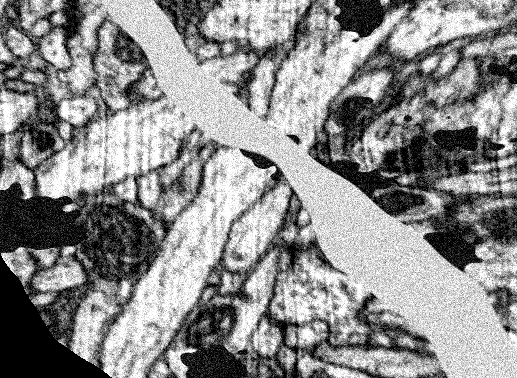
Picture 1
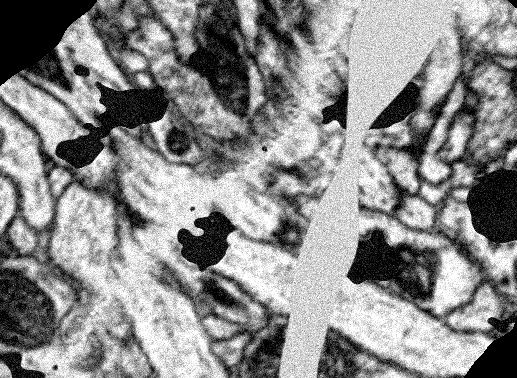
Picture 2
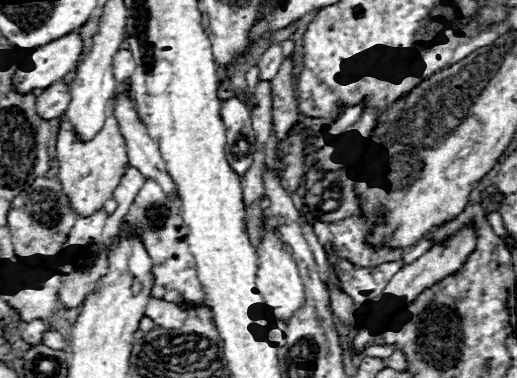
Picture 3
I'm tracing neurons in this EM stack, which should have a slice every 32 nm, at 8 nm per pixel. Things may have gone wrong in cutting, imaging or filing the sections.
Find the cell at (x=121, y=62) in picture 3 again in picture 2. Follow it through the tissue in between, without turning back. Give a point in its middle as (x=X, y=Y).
(x=59, y=179)

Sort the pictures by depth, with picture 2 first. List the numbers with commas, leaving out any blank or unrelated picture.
2, 1, 3

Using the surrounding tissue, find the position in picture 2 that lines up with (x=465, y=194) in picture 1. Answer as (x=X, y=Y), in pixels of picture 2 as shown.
(x=260, y=33)

